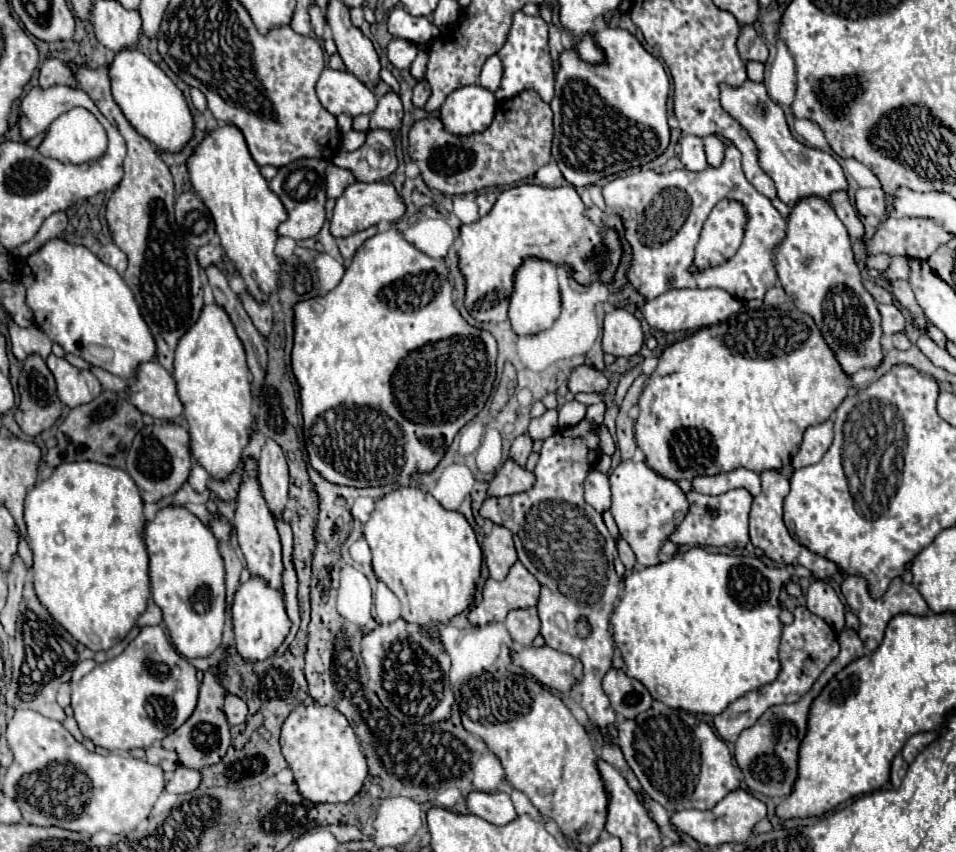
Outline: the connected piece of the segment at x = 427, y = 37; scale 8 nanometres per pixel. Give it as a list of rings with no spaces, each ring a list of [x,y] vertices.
[[[394,8],[388,16],[388,32],[396,38],[410,40],[414,44],[428,44],[434,36],[438,36],[438,28],[428,22],[428,18],[410,16],[404,8]]]

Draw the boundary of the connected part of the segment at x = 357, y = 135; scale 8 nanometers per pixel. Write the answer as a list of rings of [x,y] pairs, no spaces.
[[[350,130],[346,134],[342,134],[342,150],[352,152],[356,148],[360,148],[366,142],[366,132],[358,132],[358,130]]]

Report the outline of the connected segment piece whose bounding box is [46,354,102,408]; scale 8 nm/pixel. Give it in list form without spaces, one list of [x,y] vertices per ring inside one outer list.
[[[54,354],[48,356],[46,360],[48,368],[52,370],[56,378],[56,388],[58,388],[58,398],[68,406],[76,408],[80,404],[88,404],[102,392],[102,386],[98,378],[90,370],[78,370],[64,358],[58,358]]]

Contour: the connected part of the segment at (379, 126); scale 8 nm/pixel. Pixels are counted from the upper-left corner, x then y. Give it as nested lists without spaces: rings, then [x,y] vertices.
[[[390,92],[378,100],[378,108],[372,112],[370,128],[366,132],[372,132],[372,130],[396,132],[402,128],[402,118],[404,118],[402,102],[394,92]]]

